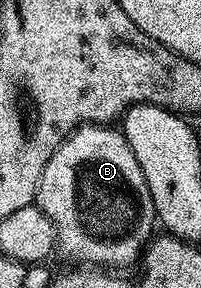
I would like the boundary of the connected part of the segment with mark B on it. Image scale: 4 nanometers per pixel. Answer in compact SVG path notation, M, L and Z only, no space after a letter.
M85 124L70 133L50 162L46 162L40 184L36 187L34 203L47 214L54 226L59 255L69 256L72 262L83 262L88 266L135 265L148 241L153 239L152 227L158 224L156 207L146 186L142 166L138 166L134 150L130 150L123 131L116 126Z

